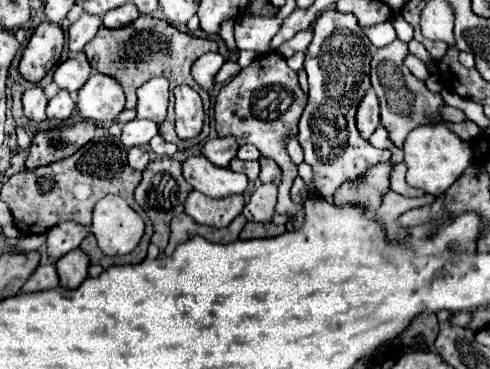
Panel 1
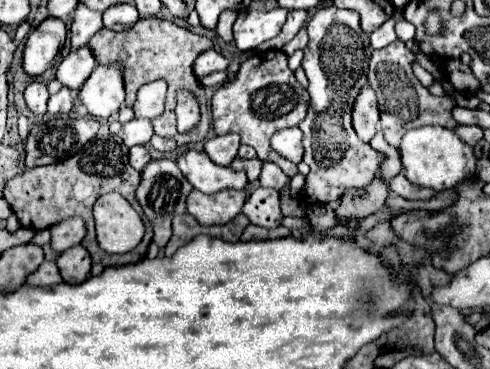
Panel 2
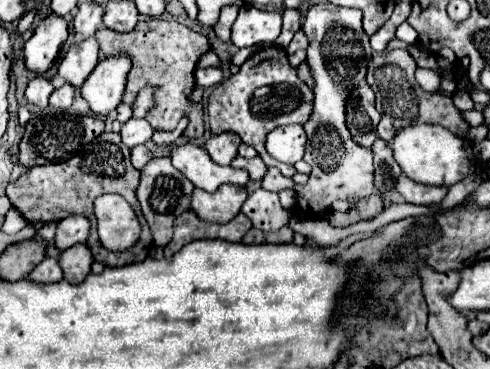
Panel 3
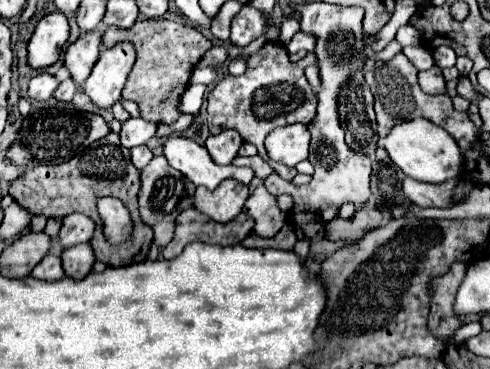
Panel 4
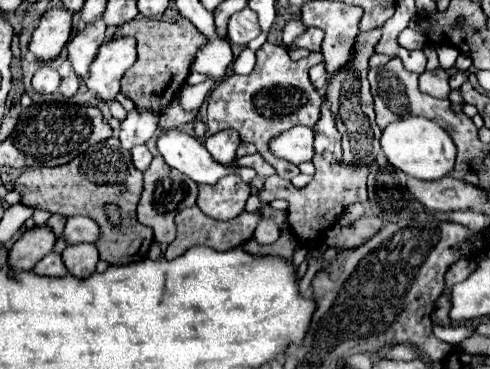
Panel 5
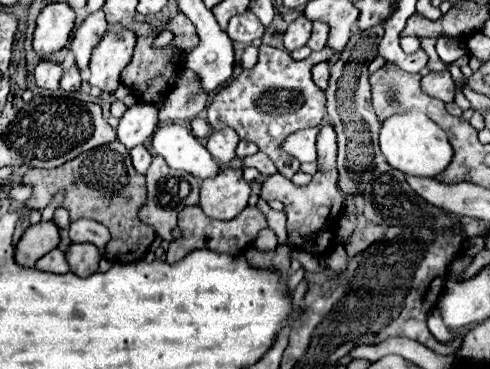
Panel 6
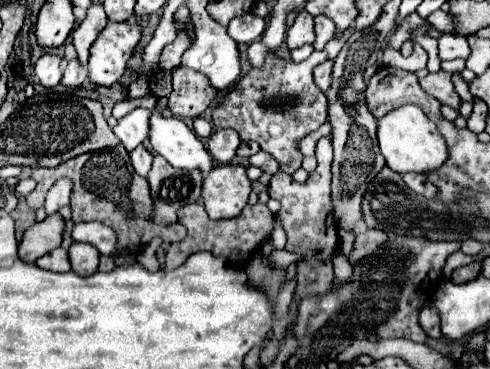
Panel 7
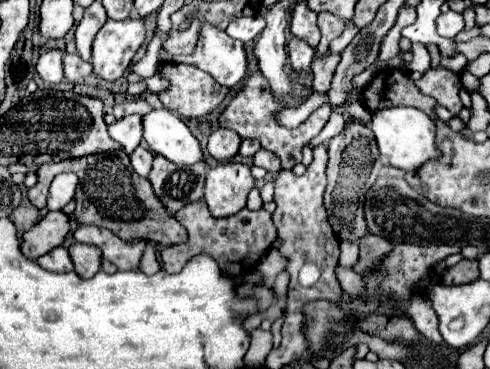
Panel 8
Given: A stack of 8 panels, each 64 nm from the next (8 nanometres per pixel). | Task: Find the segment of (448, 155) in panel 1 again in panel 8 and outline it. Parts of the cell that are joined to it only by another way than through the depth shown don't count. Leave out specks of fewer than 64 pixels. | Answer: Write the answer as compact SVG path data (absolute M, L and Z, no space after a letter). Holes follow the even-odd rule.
M390 106L372 112L372 132L376 136L376 144L382 156L396 168L406 172L416 172L426 160L436 158L438 150L434 146L436 122L422 110L412 106Z

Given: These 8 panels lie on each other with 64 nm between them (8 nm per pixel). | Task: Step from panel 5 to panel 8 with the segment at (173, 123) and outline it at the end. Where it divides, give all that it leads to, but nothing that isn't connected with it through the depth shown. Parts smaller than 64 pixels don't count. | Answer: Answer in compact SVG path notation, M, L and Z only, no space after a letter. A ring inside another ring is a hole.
M158 64L156 72L170 82L170 86L166 90L158 92L160 102L164 104L164 108L168 108L184 118L204 118L204 116L212 114L222 104L222 100L230 94L230 88L216 84L216 80L212 80L212 76L208 76L208 72L196 68L194 64Z

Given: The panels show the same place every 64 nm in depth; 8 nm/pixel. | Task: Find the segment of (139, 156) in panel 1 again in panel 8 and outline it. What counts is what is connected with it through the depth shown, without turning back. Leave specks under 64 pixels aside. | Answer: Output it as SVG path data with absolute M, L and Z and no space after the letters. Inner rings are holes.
M138 146L132 154L130 154L130 162L132 162L132 168L140 174L140 176L148 176L150 168L152 168L152 160L154 160L154 154L142 146Z

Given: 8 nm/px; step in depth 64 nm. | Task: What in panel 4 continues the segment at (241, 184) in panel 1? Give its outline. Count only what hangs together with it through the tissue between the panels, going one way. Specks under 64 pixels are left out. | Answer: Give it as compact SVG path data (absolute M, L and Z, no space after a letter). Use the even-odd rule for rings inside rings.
M168 136L164 140L164 156L172 168L180 170L196 186L206 186L212 190L226 178L234 178L242 184L250 184L254 178L252 168L236 168L232 164L218 166L210 160L210 154L204 146L184 136Z

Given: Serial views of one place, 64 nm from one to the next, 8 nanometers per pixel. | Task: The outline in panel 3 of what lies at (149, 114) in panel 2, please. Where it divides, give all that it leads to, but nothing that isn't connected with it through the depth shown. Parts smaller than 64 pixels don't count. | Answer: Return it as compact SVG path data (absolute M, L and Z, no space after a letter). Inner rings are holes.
M144 88L140 92L140 96L134 100L134 104L131 105L133 118L144 118L144 114L148 112L148 108L152 106L152 94L154 90L152 88Z

